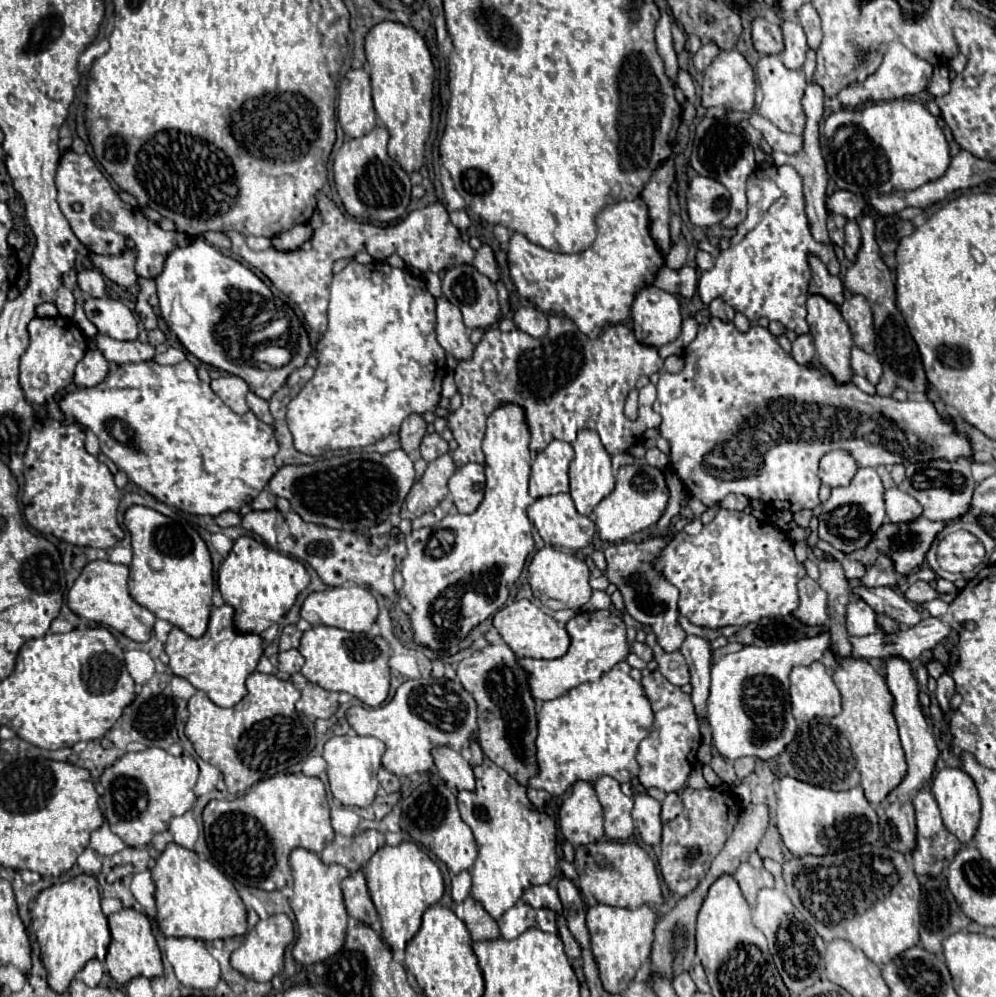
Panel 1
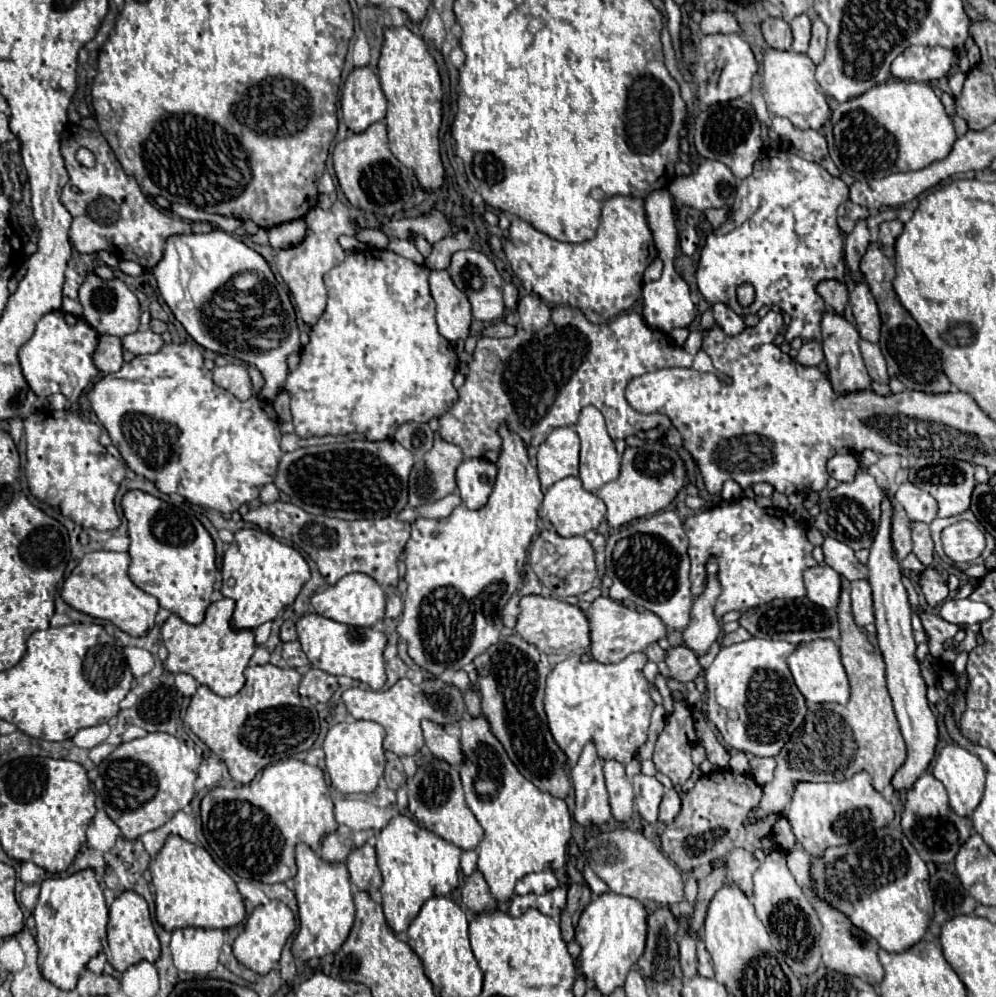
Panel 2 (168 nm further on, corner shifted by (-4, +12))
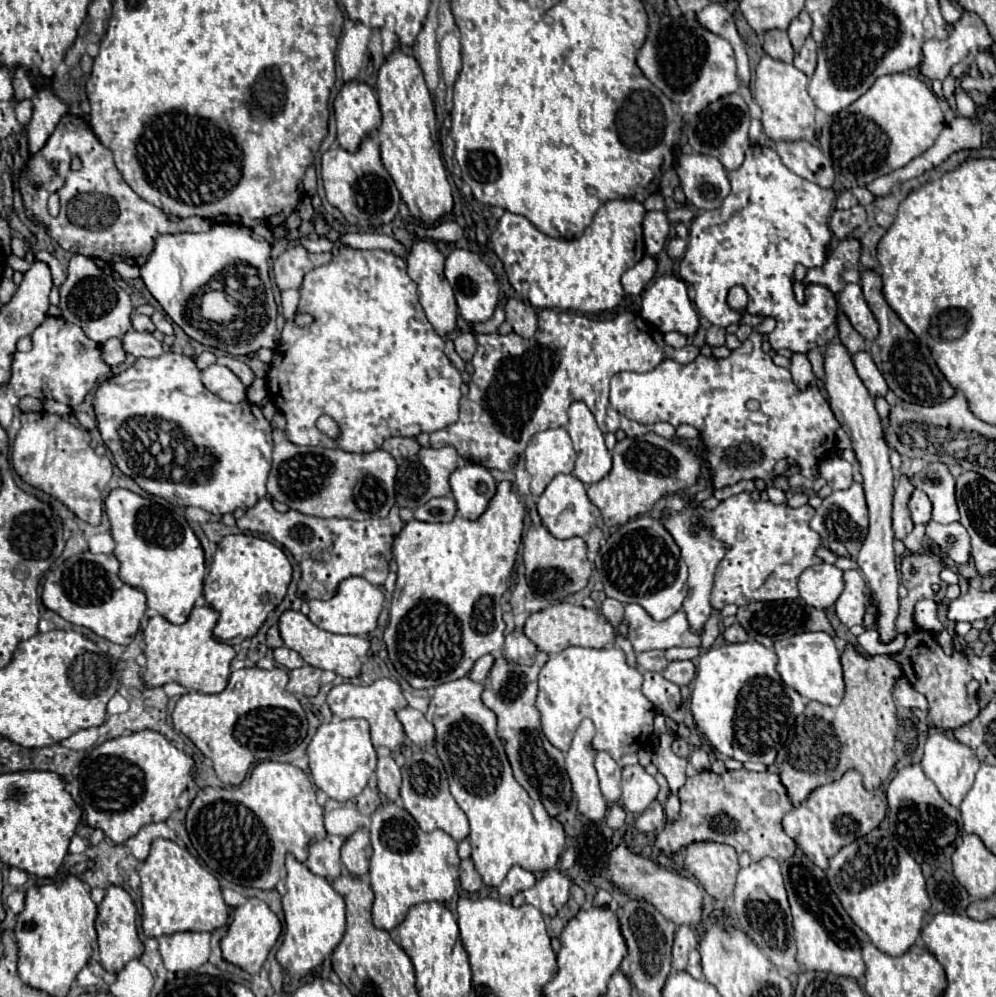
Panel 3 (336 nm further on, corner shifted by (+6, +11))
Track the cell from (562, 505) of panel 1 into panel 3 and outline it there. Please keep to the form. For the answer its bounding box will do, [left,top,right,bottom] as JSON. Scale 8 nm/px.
[537,474,599,538]

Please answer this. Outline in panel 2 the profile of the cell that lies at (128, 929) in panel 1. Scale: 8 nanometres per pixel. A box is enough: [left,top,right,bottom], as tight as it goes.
[107,891,159,971]

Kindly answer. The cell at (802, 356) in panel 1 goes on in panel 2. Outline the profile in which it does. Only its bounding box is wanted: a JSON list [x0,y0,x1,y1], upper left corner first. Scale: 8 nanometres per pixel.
[797,341,823,367]

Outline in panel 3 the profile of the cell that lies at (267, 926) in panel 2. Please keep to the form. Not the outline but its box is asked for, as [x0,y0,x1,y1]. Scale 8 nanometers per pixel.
[221,898,281,974]

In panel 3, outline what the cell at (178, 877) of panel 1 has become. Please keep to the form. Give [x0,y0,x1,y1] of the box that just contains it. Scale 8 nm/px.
[139,838,229,938]

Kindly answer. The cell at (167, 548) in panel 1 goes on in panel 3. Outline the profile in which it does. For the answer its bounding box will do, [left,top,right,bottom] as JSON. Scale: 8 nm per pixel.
[105,488,205,624]

